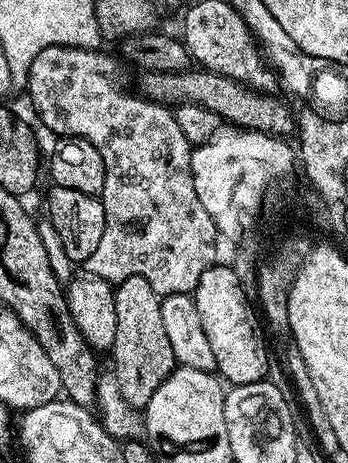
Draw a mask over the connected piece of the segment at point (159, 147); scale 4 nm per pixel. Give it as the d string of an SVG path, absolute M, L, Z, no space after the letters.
M77 46L46 47L31 64L26 86L33 107L40 112L41 123L53 129L57 138L80 137L92 143L98 155L102 155L106 174L98 196L103 203L104 230L94 255L88 257L87 272L111 283L142 275L161 298L172 293L195 294L202 275L217 264L218 234L214 219L210 219L198 199L198 191L194 191L193 142L188 142L185 126L169 106L150 101L143 95L131 97L126 90L119 89L112 77L119 75L121 62L115 56L103 57L101 53Z

